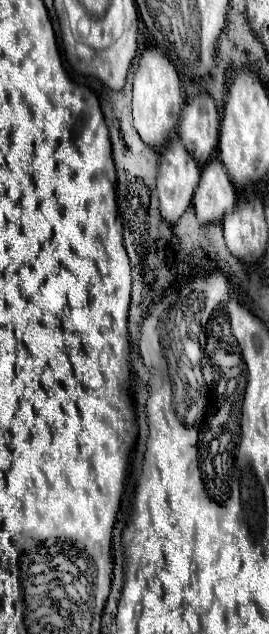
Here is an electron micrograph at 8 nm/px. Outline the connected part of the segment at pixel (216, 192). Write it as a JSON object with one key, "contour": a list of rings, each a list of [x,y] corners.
{"contour":[[[214,156],[200,170],[200,184],[194,192],[194,208],[196,216],[202,224],[220,222],[222,216],[236,204],[238,192],[230,178],[226,176],[226,168]]]}

